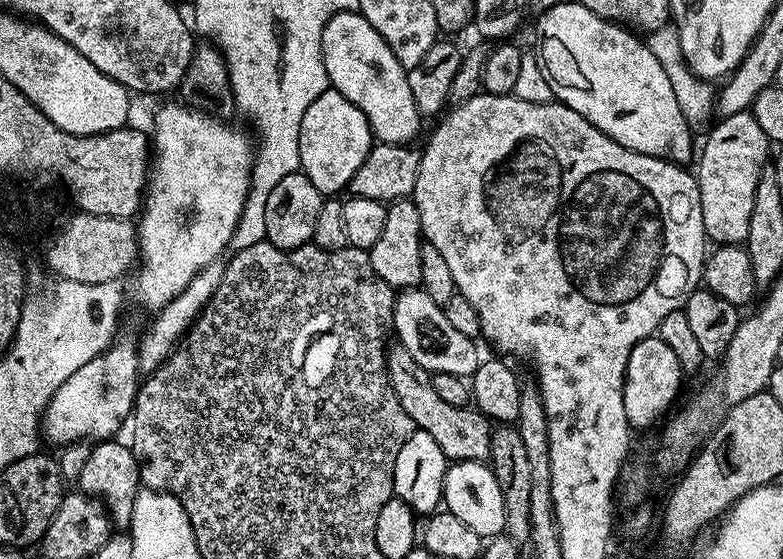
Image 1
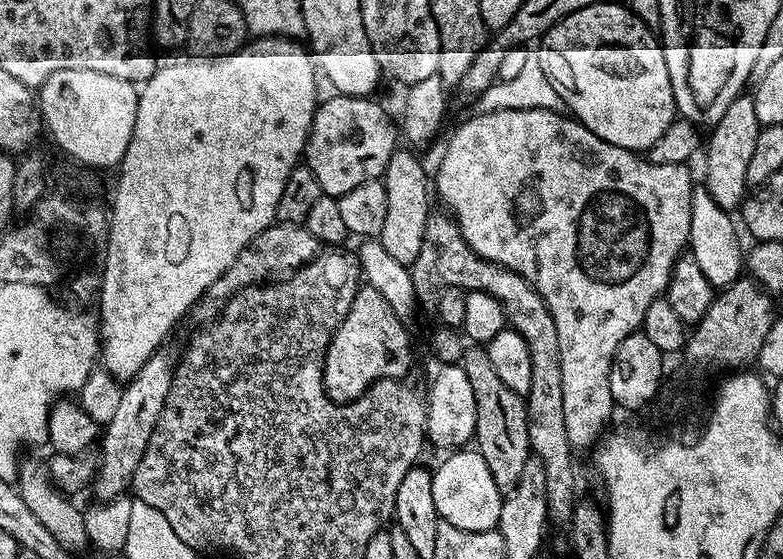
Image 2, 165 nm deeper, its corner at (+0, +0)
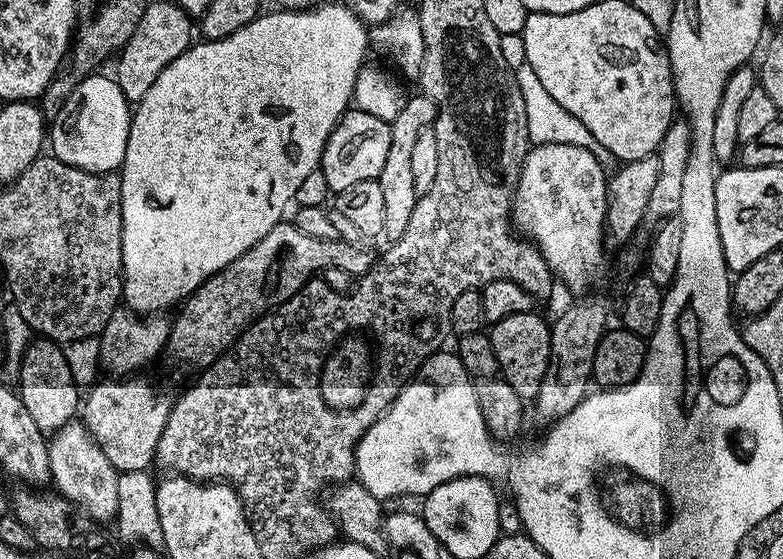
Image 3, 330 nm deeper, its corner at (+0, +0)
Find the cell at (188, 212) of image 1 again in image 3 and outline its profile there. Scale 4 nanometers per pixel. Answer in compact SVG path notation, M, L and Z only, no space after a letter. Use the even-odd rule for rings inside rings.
M347 3L340 4L320 4L309 6L302 12L286 12L283 10L265 11L263 14L250 21L245 28L239 28L234 34L230 34L221 40L204 40L203 42L193 43L192 47L182 53L178 58L174 58L174 62L170 62L170 66L166 66L166 70L162 70L162 74L158 74L158 78L154 78L154 86L150 86L150 90L146 90L146 98L142 98L132 112L132 125L130 126L130 134L126 142L126 154L124 162L119 169L118 175L122 182L122 266L124 267L124 295L123 303L135 313L139 314L160 314L171 306L171 304L179 305L188 299L192 293L197 292L203 284L209 280L214 274L218 274L226 266L230 266L230 262L234 262L242 254L246 254L246 250L250 250L250 246L254 246L258 242L262 242L262 238L266 238L266 234L270 234L270 230L274 230L274 226L281 223L285 219L284 211L295 201L298 194L298 186L303 180L309 176L311 172L317 171L320 166L320 159L324 153L326 142L330 138L330 134L334 130L337 122L344 117L345 112L349 111L352 104L352 91L354 90L354 78L358 74L360 65L365 63L366 56L364 51L369 51L368 43L369 29L363 20L348 7Z

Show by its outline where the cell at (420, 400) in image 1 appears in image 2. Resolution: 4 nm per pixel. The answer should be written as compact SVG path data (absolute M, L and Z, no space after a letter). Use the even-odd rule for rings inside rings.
M361 285L324 355L324 390L332 401L345 404L357 400L381 378L402 380L407 377L412 366L412 344L404 324L378 290Z

